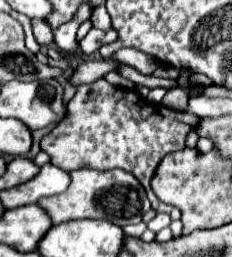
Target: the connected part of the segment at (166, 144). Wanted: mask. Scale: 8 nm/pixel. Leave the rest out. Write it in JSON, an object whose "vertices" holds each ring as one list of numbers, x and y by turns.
{"vertices":[[99,78,91,84,81,84,77,94,71,100,69,120,61,120,43,140,41,150,51,156,51,162,61,170,73,172,77,168,95,168,111,170,121,168,133,174,151,200,155,212,167,212,171,220,179,220,179,210,175,206,163,204,151,190,149,182,159,166,161,158,169,152,185,148,185,136,189,130,197,128,199,118,189,112,169,110,161,104,155,104,155,110,143,110,141,98,133,90,117,88,105,78]]}

